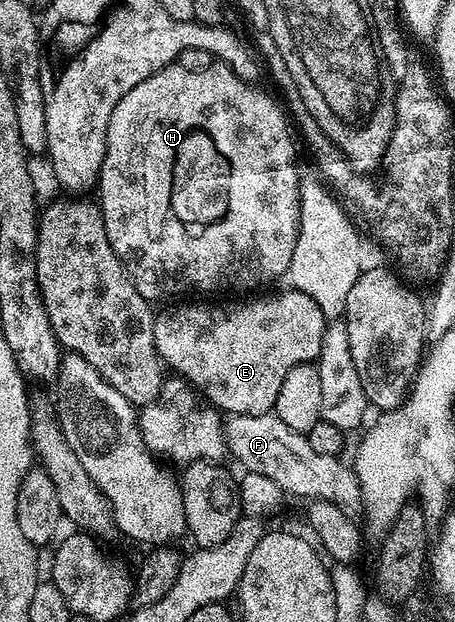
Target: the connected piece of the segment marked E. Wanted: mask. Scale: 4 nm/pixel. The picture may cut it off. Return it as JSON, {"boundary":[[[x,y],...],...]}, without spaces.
{"boundary":[[[283,289],[275,299],[254,299],[251,303],[188,303],[153,316],[158,358],[175,376],[193,385],[219,412],[228,415],[266,417],[275,410],[277,395],[289,371],[319,358],[328,324],[324,313],[302,292]]]}

